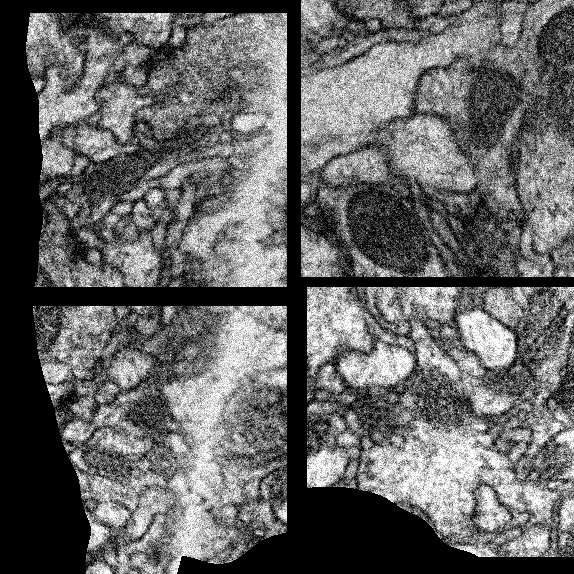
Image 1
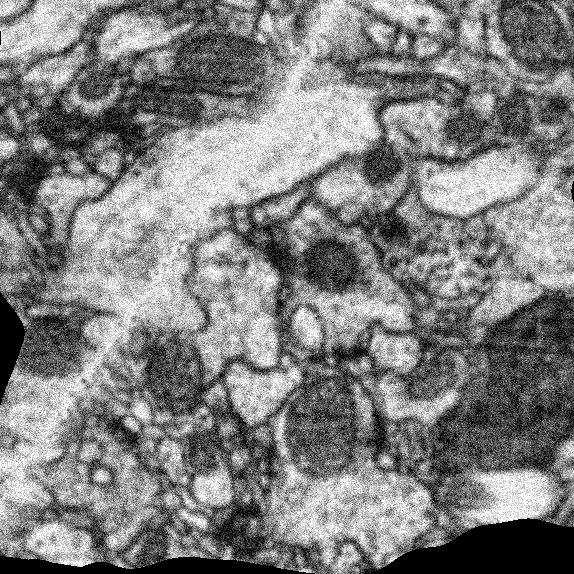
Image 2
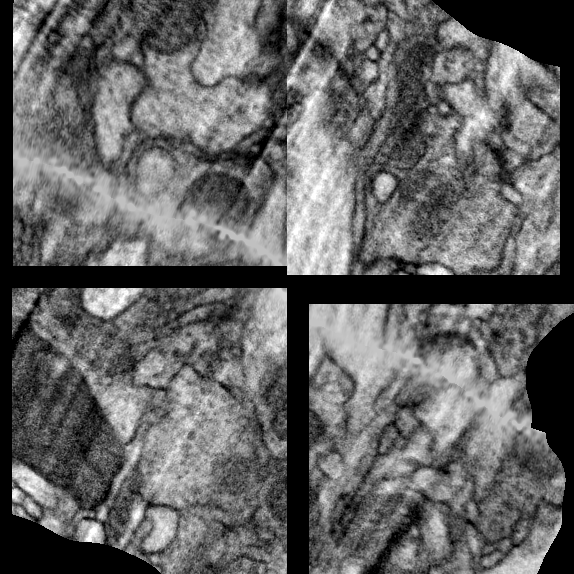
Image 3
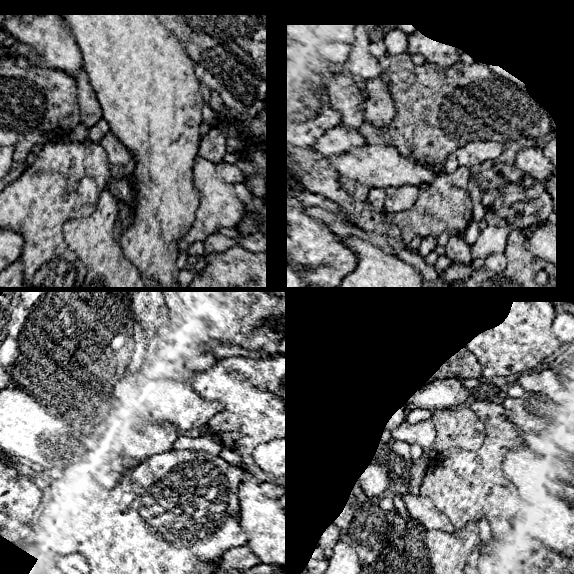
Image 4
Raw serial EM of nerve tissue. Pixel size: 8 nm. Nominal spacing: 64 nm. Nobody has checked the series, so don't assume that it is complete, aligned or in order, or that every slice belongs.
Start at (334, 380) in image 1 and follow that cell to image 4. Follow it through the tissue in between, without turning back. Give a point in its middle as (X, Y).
(10, 280)

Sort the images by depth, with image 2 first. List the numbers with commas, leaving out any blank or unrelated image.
2, 4, 3, 1

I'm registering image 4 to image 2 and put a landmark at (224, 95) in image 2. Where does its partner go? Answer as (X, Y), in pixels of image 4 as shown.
(192, 24)

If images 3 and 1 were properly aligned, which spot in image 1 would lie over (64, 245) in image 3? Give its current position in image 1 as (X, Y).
(491, 392)

